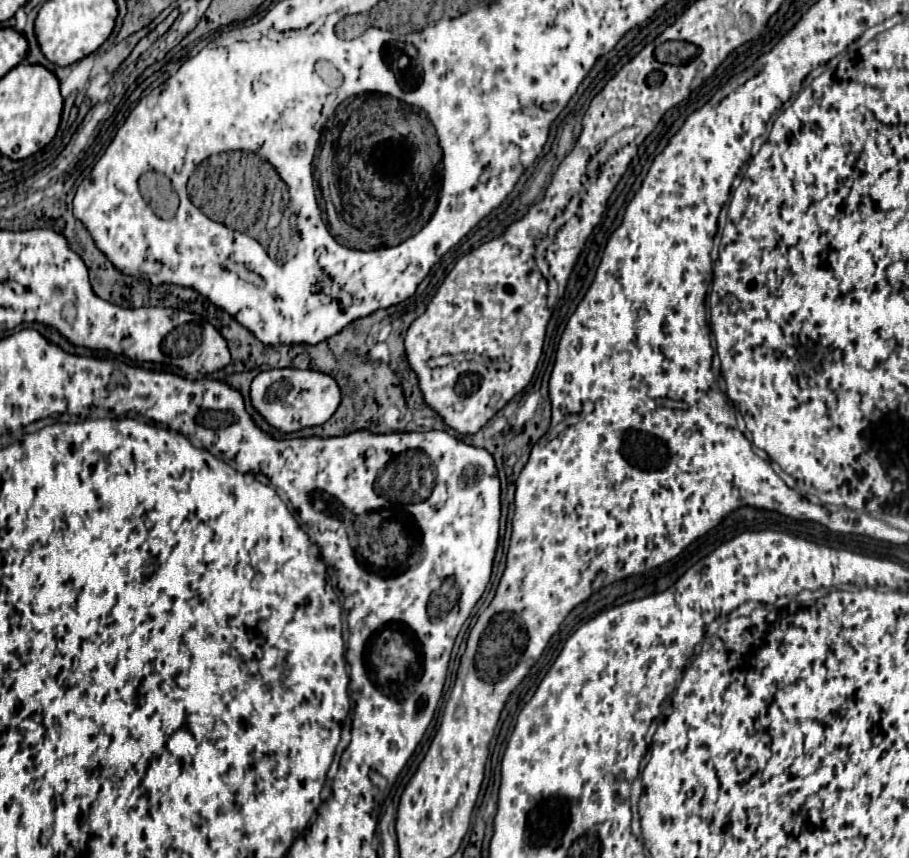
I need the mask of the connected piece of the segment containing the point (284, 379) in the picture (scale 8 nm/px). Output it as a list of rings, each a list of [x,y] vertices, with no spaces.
[[[277,368],[255,376],[251,382],[251,404],[267,420],[269,426],[283,434],[299,432],[301,428],[319,426],[327,422],[341,402],[337,382],[323,372]]]

